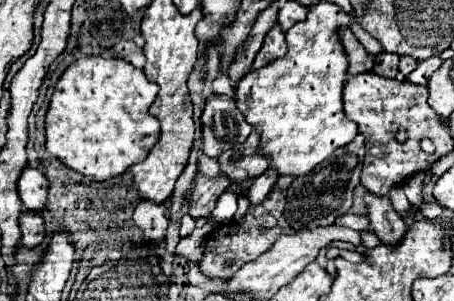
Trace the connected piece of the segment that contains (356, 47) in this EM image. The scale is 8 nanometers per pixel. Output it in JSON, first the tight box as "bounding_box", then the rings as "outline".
{"bounding_box":[337,27,373,75],"outline":[[[339,27],[337,33],[339,33],[339,39],[345,47],[347,57],[349,57],[349,73],[357,75],[357,73],[363,73],[363,71],[371,71],[373,69],[373,57],[357,41],[357,37],[351,33],[351,29],[349,27]]]}

